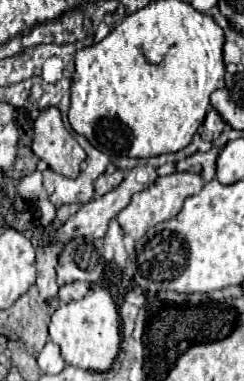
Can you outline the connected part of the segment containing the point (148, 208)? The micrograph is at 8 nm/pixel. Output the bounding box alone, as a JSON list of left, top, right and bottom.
[117,172,205,240]

